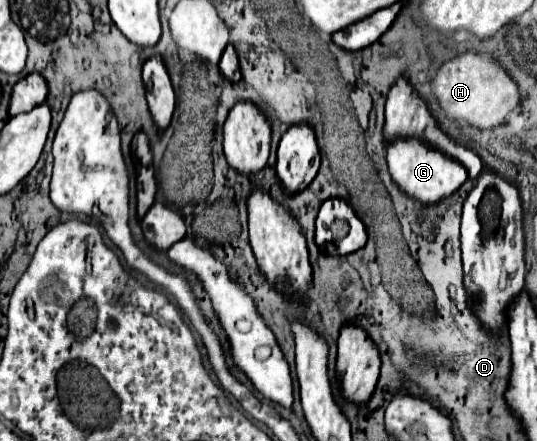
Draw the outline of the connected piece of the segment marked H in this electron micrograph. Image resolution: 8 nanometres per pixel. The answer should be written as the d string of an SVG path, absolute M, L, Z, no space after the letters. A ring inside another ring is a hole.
M466 51L446 61L432 79L432 91L440 99L440 105L448 117L468 121L478 129L490 129L500 125L506 115L520 105L518 85L490 53Z

